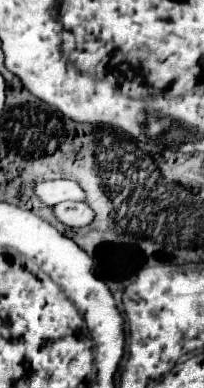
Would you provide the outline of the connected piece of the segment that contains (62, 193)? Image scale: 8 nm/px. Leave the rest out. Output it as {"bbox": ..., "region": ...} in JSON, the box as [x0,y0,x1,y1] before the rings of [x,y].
{"bbox":[35,180,85,206],"region":[[[51,180],[51,182],[37,184],[35,194],[47,206],[55,206],[57,202],[65,202],[65,200],[75,200],[75,202],[85,200],[83,188],[77,186],[77,182],[73,182],[73,180]]]}

